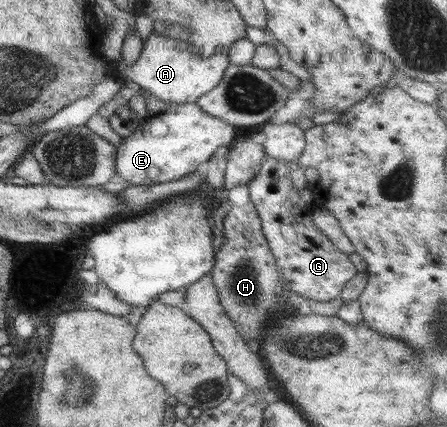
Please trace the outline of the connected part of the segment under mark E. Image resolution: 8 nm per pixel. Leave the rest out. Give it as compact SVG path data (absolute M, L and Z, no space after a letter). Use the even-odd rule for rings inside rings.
M196 102L181 103L181 111L169 111L145 117L134 132L131 132L116 147L116 179L134 185L167 183L193 174L222 145L230 147L238 136L235 125L211 117Z

